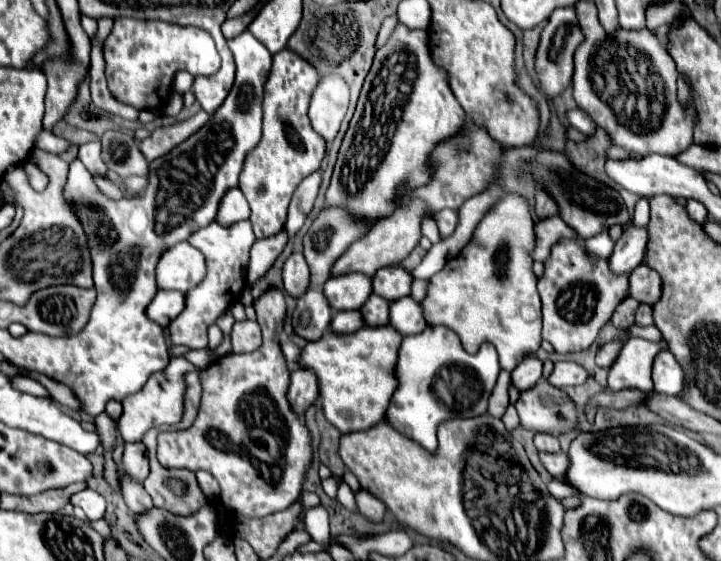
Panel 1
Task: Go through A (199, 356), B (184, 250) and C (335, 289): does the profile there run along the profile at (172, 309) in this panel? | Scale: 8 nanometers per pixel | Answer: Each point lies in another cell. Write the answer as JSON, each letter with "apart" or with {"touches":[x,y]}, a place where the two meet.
{"A":"apart","B":{"touches":[172,290]},"C":"apart"}

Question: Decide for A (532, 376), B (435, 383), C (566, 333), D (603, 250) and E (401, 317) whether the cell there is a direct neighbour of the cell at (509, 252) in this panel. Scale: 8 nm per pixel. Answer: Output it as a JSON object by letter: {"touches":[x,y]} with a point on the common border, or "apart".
{"A":{"touches":[521,360]},"B":{"touches":[467,349]},"C":{"touches":[541,307]},"D":"apart","E":{"touches":[422,314]}}

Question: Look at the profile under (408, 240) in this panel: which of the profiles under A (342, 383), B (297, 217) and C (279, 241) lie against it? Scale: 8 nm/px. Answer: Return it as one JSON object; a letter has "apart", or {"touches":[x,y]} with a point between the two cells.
{"A":"apart","B":"apart","C":"apart"}

